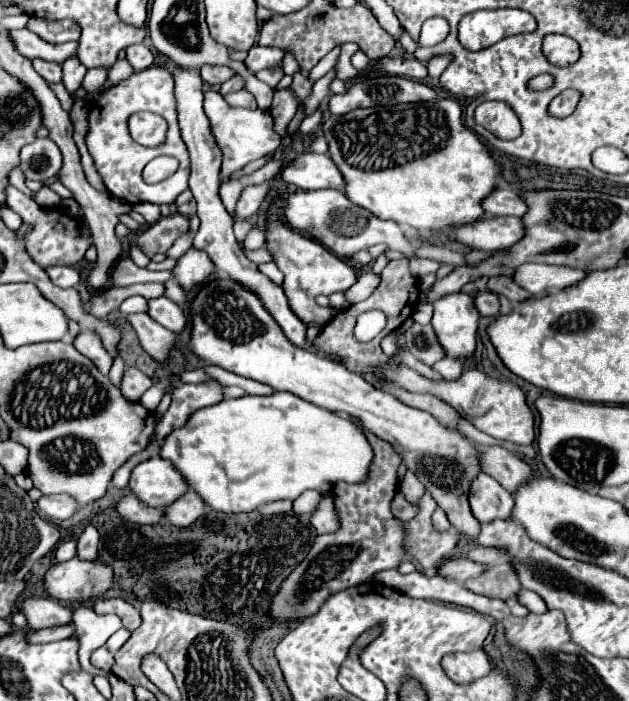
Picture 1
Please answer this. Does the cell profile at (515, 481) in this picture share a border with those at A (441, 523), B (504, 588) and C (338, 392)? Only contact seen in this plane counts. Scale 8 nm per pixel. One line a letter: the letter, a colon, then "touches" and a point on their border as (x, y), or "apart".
A: apart
B: apart
C: touches (479, 459)

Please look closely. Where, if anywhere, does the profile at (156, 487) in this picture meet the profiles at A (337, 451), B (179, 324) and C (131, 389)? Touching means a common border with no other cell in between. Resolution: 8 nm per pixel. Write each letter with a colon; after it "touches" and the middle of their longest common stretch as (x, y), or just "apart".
A: touches (177, 469)
B: apart
C: apart

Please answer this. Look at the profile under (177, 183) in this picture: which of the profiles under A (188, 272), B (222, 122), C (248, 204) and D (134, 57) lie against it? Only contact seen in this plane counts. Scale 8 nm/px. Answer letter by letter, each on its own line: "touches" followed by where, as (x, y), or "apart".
A: apart
B: apart
C: apart
D: touches (145, 69)

